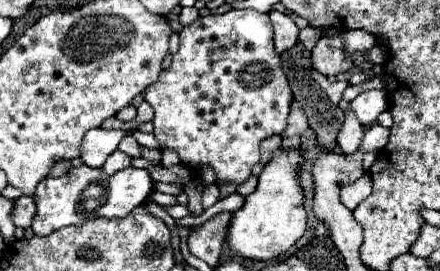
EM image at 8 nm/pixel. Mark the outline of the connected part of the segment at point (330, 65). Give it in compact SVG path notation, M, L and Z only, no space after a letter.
M322 36L312 50L312 66L324 76L336 76L340 72L348 72L352 62L348 60L340 36L326 38Z

